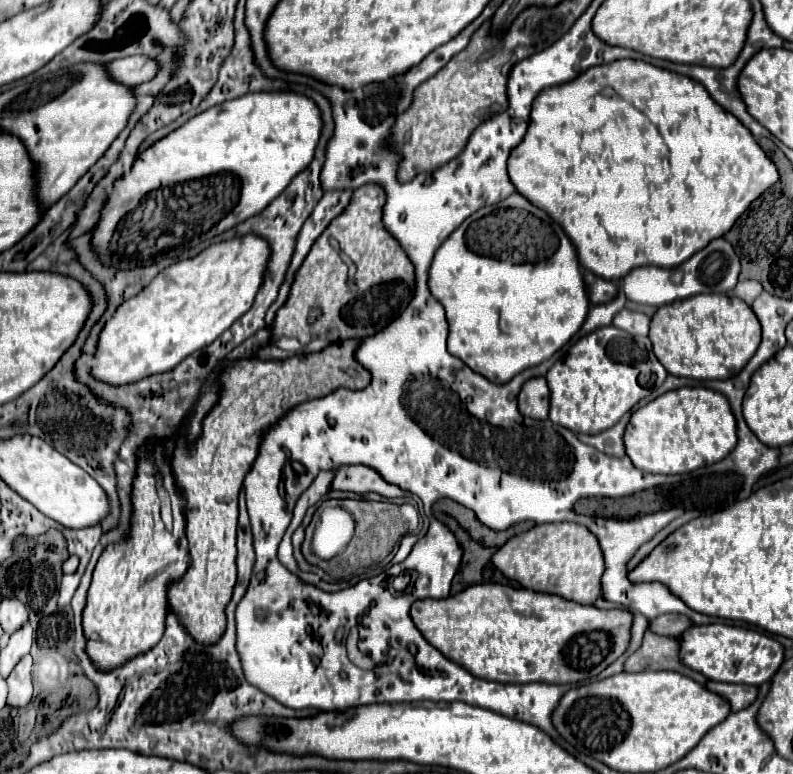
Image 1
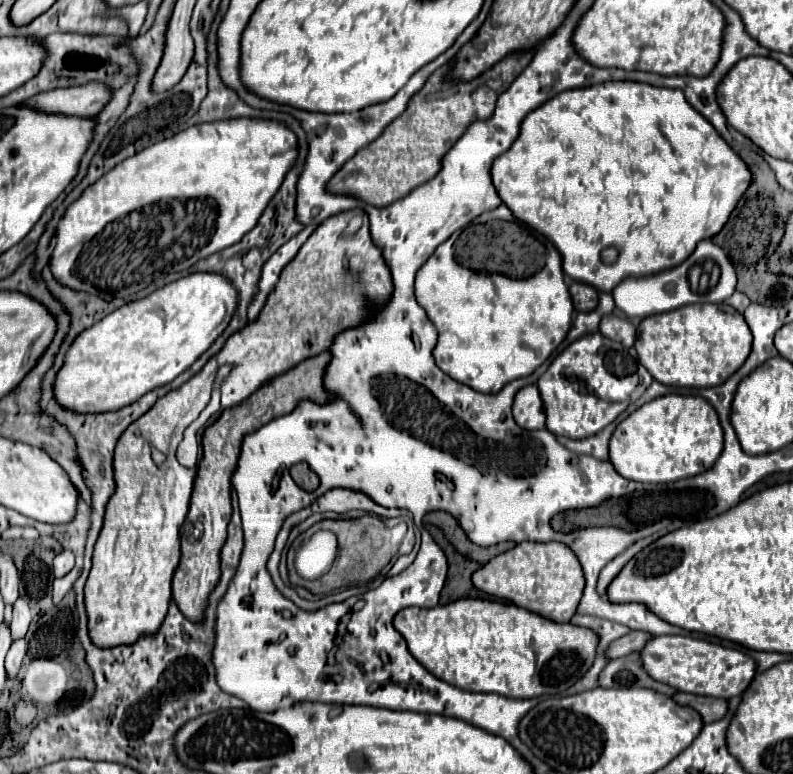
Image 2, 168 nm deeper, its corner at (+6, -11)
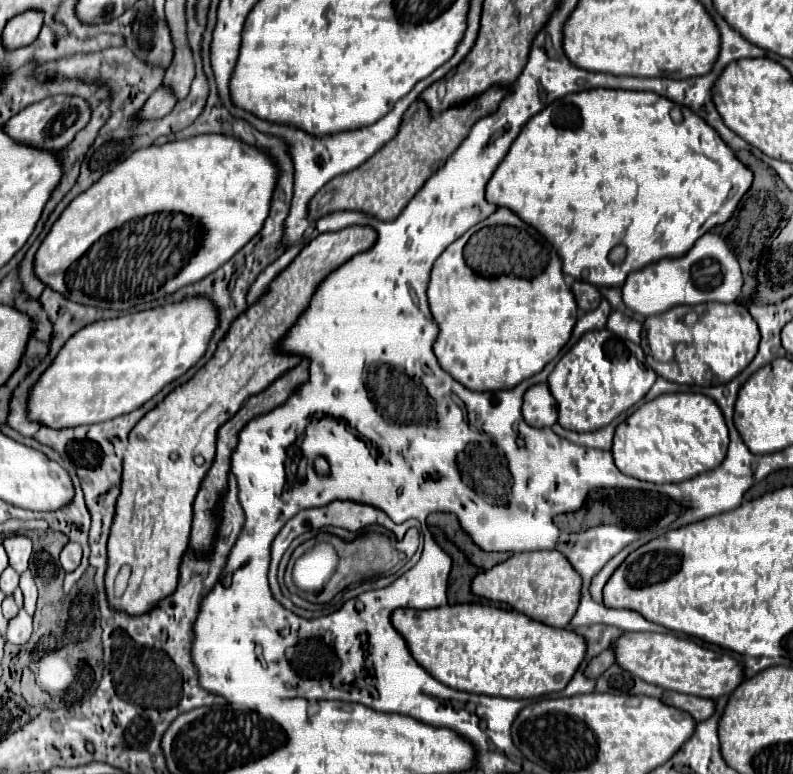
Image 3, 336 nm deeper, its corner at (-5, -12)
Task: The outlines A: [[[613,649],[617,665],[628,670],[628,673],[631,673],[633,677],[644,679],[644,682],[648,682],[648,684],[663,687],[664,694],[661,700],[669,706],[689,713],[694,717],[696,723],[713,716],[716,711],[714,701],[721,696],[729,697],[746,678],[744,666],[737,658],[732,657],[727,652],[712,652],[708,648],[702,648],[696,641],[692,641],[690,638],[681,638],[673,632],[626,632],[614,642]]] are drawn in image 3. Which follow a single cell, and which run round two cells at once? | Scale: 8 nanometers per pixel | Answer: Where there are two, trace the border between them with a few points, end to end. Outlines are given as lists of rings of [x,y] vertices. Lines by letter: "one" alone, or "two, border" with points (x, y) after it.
A: two, border (664, 691), (679, 691), (701, 697), (710, 697), (714, 700)

